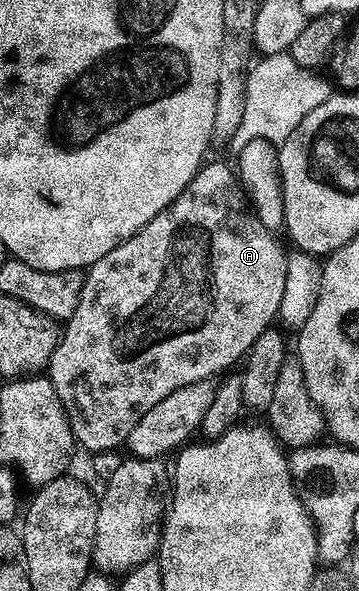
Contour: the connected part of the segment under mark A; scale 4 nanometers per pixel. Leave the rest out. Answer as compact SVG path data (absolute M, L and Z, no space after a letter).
M207 162L168 208L161 210L161 214L153 217L144 228L138 228L128 240L109 250L105 258L86 269L77 310L73 310L73 314L65 321L64 328L67 329L61 332L61 339L51 352L51 359L47 361L45 369L53 390L57 390L57 398L61 398L61 406L69 418L69 426L80 449L88 448L88 453L94 454L126 445L133 426L137 426L137 422L141 422L141 418L145 418L145 414L149 414L149 410L153 410L153 406L157 406L161 398L169 398L169 394L173 394L173 390L181 390L181 386L218 377L218 372L223 374L234 369L231 367L246 357L260 334L276 323L281 294L285 294L288 253L283 252L282 246L275 241L275 236L276 233L263 225L255 209L251 207L249 197L239 183L236 169L232 165L230 168L227 164Z

